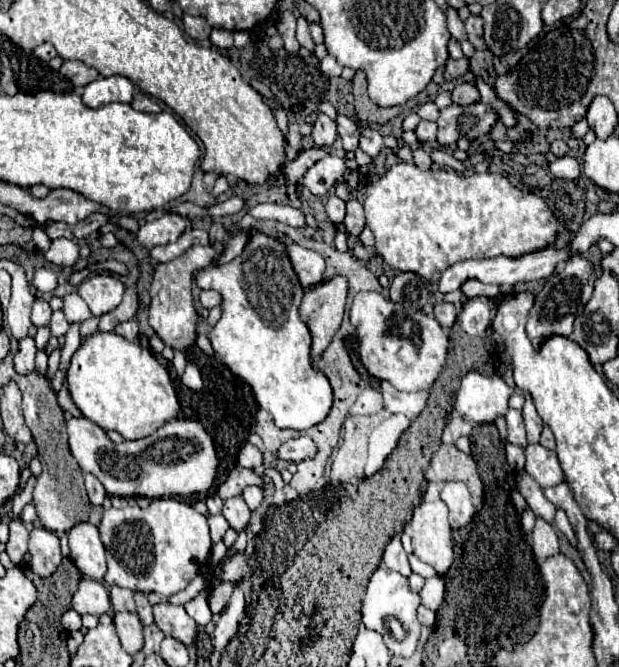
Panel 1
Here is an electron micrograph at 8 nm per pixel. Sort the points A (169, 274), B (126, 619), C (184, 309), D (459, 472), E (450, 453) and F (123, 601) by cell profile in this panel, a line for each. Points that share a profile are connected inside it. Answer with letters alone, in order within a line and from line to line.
A C
B
D E
F

